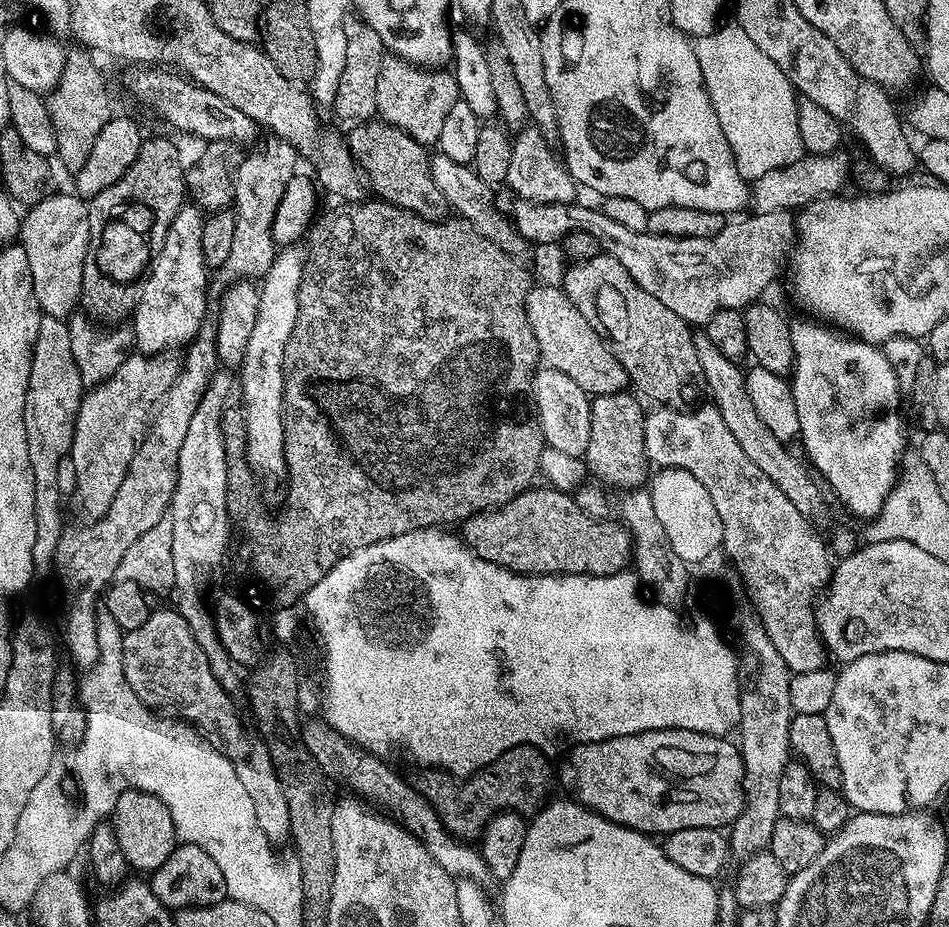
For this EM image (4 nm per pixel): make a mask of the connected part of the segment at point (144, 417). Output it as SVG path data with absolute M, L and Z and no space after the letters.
M172 350L155 354L133 351L110 378L85 391L74 422L70 468L72 464L76 471L76 500L88 518L99 518L110 510L136 448L148 434L154 409L178 378L182 360L176 355Z

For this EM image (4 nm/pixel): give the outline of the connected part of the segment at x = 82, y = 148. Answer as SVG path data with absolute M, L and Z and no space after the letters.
M76 46L65 55L62 78L58 78L58 86L53 88L47 97L50 110L50 122L54 122L56 135L57 161L61 160L69 173L75 174L86 162L90 150L94 146L94 138L98 138L98 130L106 126L106 122L114 115L112 100L108 97L108 84L95 64L93 53L83 47Z

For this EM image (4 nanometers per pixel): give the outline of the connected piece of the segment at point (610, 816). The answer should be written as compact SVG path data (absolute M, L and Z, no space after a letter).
M667 728L666 730L654 730L653 732L643 732L633 736L623 736L622 738L612 738L602 742L592 742L590 744L580 744L576 748L569 748L566 755L558 764L558 784L565 788L567 795L576 803L586 806L591 812L596 812L602 818L606 818L615 824L621 824L627 828L633 828L639 832L649 834L667 834L678 830L690 830L690 826L706 826L707 828L727 829L733 824L744 810L744 763L740 757L739 747L735 743L731 744L731 739L718 736L707 736L694 730L678 730L677 728Z

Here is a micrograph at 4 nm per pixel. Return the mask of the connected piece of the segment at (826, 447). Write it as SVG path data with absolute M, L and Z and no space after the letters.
M793 319L790 330L790 342L794 342L790 383L794 406L798 410L798 440L804 443L803 455L818 473L819 479L836 491L837 498L854 515L875 518L896 484L906 455L904 416L899 408L902 385L896 376L896 367L888 360L883 347L853 338L819 319L804 319L808 320Z

